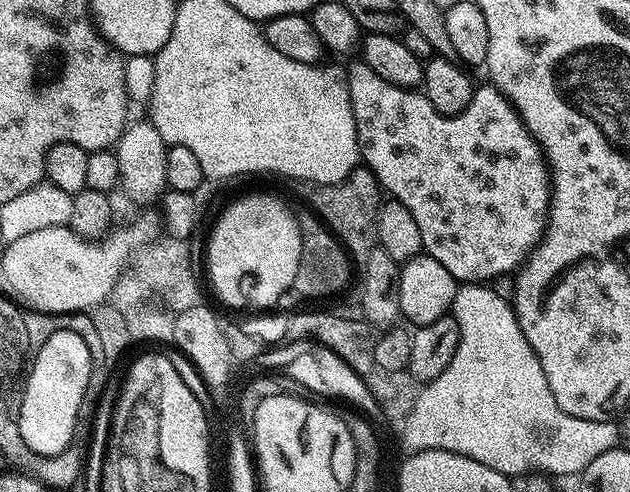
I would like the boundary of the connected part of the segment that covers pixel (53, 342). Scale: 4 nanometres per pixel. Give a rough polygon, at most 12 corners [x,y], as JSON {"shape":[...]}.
{"shape":[[64,329],[36,352],[20,438],[51,456],[73,438],[89,350]]}

